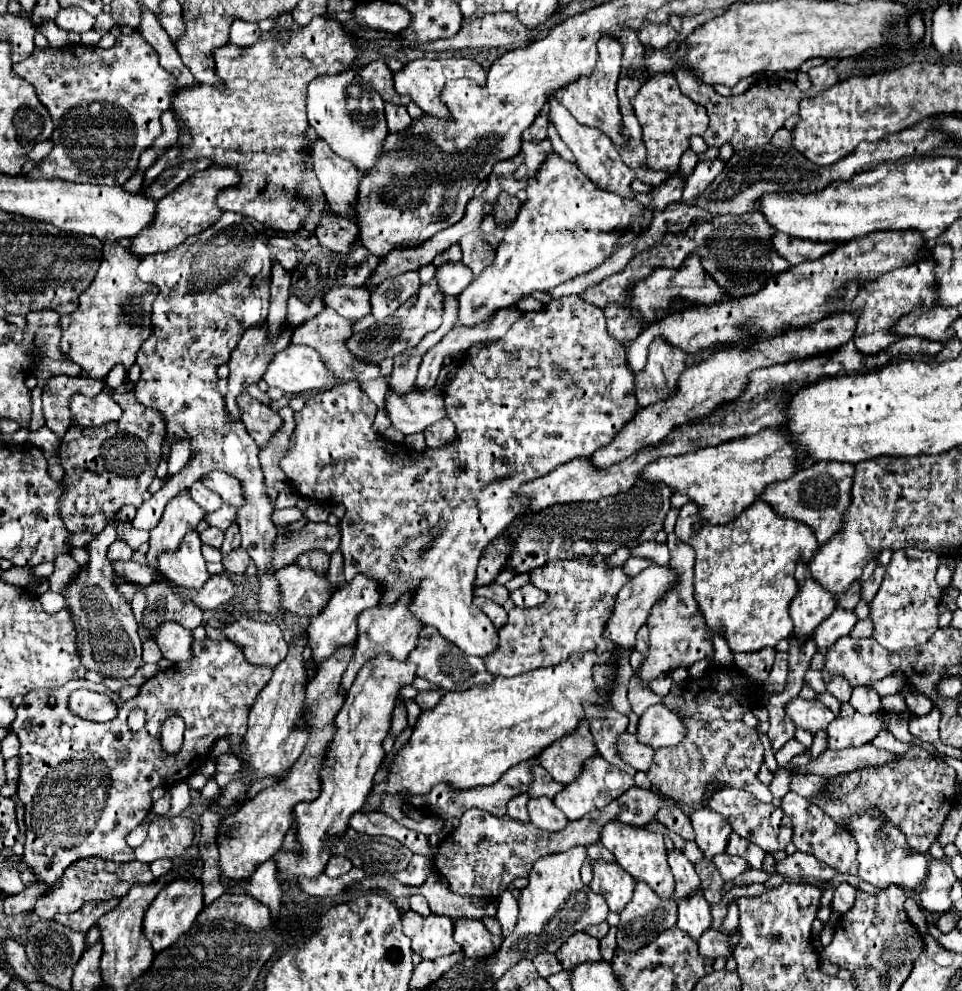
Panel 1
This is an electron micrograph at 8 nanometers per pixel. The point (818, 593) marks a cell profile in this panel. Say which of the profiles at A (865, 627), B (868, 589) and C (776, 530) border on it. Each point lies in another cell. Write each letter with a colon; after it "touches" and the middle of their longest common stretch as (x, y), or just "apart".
A: apart
B: apart
C: touches (795, 593)

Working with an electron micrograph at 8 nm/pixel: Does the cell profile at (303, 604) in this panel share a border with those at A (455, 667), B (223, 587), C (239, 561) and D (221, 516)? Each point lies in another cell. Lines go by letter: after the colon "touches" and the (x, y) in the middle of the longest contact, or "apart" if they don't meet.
A: apart
B: apart
C: apart
D: apart

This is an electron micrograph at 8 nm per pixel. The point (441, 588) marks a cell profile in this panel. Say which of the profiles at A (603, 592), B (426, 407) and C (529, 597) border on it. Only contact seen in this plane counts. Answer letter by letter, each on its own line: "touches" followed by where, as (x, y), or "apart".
A: touches (495, 645)
B: touches (443, 404)
C: apart

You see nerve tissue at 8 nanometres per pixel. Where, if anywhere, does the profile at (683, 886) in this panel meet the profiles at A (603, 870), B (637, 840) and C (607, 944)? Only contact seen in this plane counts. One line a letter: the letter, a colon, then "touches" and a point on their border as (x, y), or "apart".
A: apart
B: touches (671, 873)
C: apart

